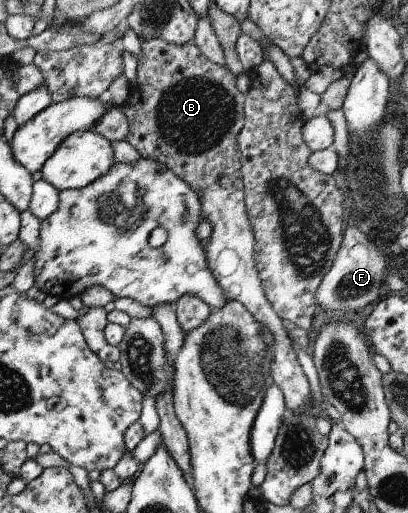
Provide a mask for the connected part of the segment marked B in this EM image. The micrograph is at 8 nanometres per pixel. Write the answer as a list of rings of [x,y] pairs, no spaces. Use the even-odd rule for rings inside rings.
[[[144,37],[141,43],[141,54],[137,59],[137,72],[131,94],[123,103],[122,111],[127,116],[131,129],[125,140],[145,158],[159,161],[166,168],[181,177],[194,193],[199,195],[201,201],[201,217],[211,223],[212,233],[208,238],[205,249],[207,264],[212,275],[217,279],[220,287],[229,302],[234,300],[244,304],[257,322],[263,323],[268,328],[268,333],[273,333],[274,353],[270,351],[271,372],[275,384],[282,390],[285,397],[285,406],[288,412],[297,414],[304,411],[304,406],[311,398],[310,386],[298,357],[292,348],[292,341],[288,337],[280,316],[270,305],[269,298],[265,296],[262,282],[254,267],[255,235],[250,226],[247,207],[244,201],[243,173],[241,172],[241,153],[237,142],[239,131],[245,124],[245,95],[236,87],[237,77],[226,65],[218,66],[210,61],[193,43],[193,41],[179,46],[166,43],[158,38]]]

